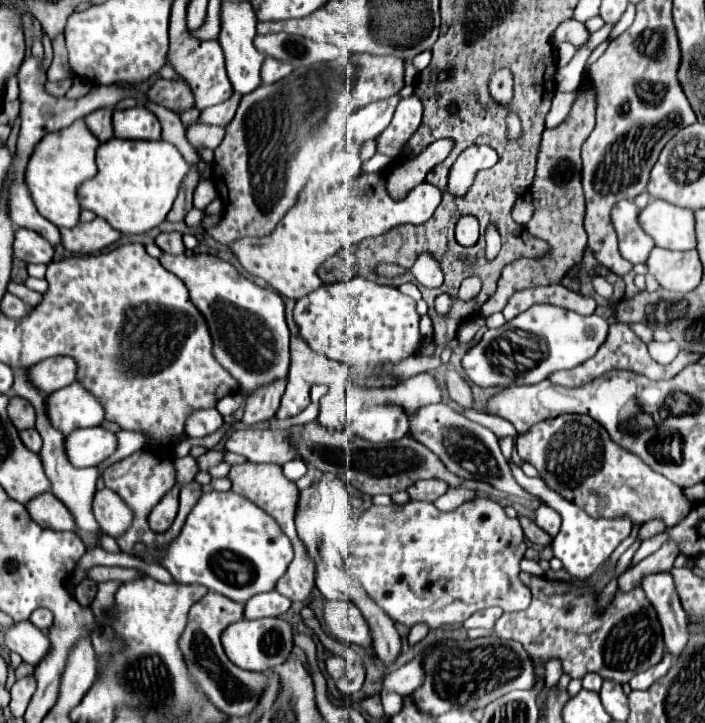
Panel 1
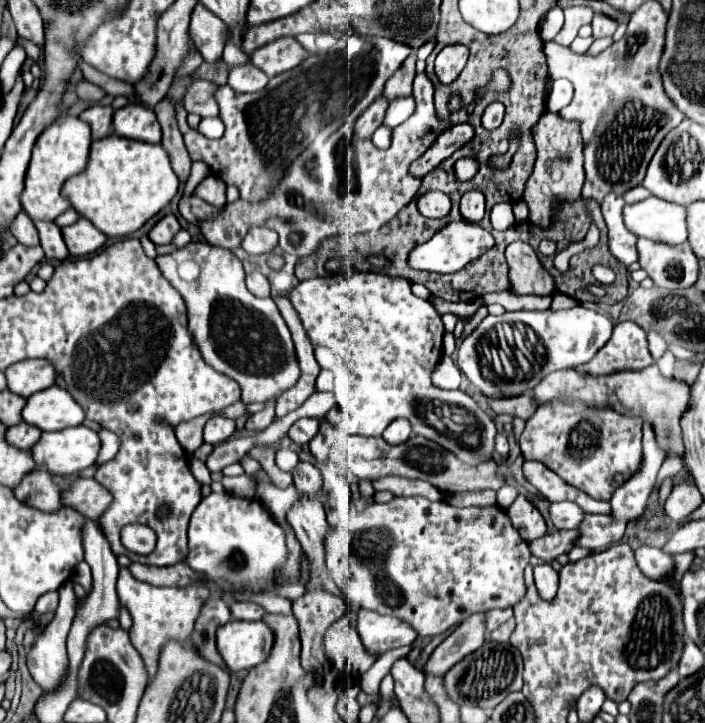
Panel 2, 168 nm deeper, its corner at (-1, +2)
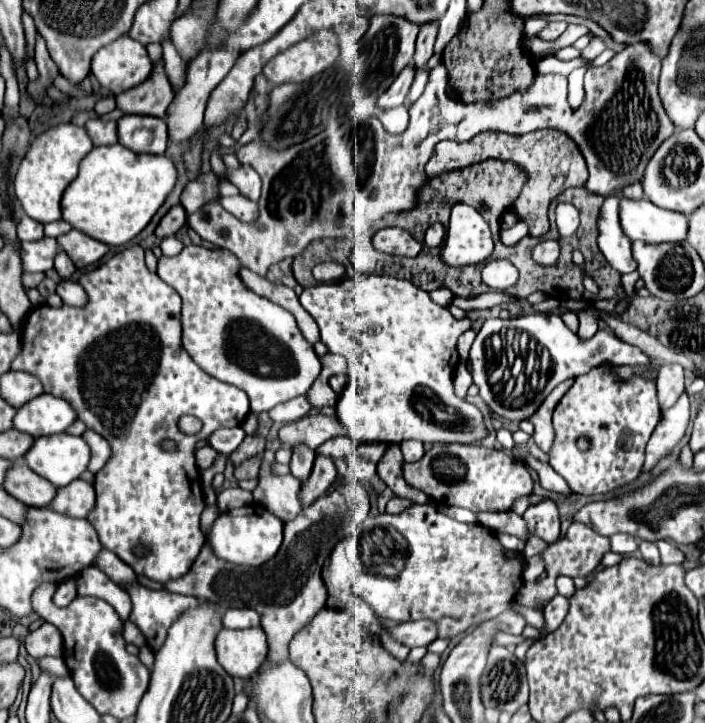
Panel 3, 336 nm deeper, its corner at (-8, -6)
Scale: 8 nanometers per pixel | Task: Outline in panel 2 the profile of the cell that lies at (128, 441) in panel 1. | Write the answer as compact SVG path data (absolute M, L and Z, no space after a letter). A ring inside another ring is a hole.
M100 429L98 431L98 437L102 439L102 451L100 451L98 459L96 459L96 465L102 465L102 463L110 461L118 453L120 439L112 431L108 431L108 429Z

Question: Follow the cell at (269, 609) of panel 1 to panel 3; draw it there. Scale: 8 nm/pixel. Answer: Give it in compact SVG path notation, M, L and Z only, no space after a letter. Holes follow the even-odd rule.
M229 609L223 617L223 627L229 629L259 627L259 615L253 609Z

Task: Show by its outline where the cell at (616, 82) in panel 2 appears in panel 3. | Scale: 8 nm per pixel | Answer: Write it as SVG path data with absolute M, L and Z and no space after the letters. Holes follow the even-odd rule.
M647 43L627 45L607 65L591 67L585 73L587 99L577 111L571 111L567 105L567 79L561 75L537 75L537 81L533 83L533 89L529 89L529 93L523 93L523 95L515 93L513 97L507 97L507 101L497 101L497 105L461 105L459 101L447 95L447 85L441 83L441 81L447 81L447 73L445 73L445 67L439 63L435 69L429 71L429 81L427 81L425 91L417 99L417 103L411 107L411 121L405 133L392 138L390 134L383 131L383 125L379 126L379 119L369 119L369 123L365 125L359 125L359 123L341 125L333 133L335 135L333 139L323 139L321 135L321 141L319 141L319 137L313 137L309 141L303 141L301 145L295 145L293 149L285 149L285 153L273 153L271 149L265 149L261 141L247 143L239 147L237 159L239 163L251 165L263 179L263 195L259 199L259 217L251 223L237 221L235 215L221 209L219 201L213 201L201 207L197 213L189 215L187 223L201 239L217 247L229 249L231 253L239 257L243 267L259 275L265 275L271 263L303 253L313 239L355 237L355 233L357 235L369 233L375 227L375 221L379 221L383 215L413 209L417 205L417 193L427 183L424 168L435 151L435 145L445 139L469 141L477 133L485 133L485 131L495 131L495 133L503 131L511 135L523 135L523 133L531 133L539 129L565 131L579 145L587 161L587 167L589 167L589 181L585 185L587 191L601 195L601 197L609 197L611 193L621 191L625 185L641 181L645 175L645 167L649 159L653 157L653 153L675 131L675 125L667 117L661 105L661 99L659 99L659 93L657 93L659 69L661 69L661 57L657 57Z

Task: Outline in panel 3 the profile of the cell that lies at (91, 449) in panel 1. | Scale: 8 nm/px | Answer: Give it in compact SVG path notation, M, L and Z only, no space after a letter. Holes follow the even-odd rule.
M59 433L35 439L33 449L25 453L25 463L55 487L65 487L87 471L91 449L83 437Z

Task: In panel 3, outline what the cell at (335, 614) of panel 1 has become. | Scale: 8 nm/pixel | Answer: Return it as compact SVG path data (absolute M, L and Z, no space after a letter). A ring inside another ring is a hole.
M407 621L407 623L395 623L387 627L387 633L397 641L407 645L409 649L413 647L427 647L431 641L437 639L437 631L433 621Z

